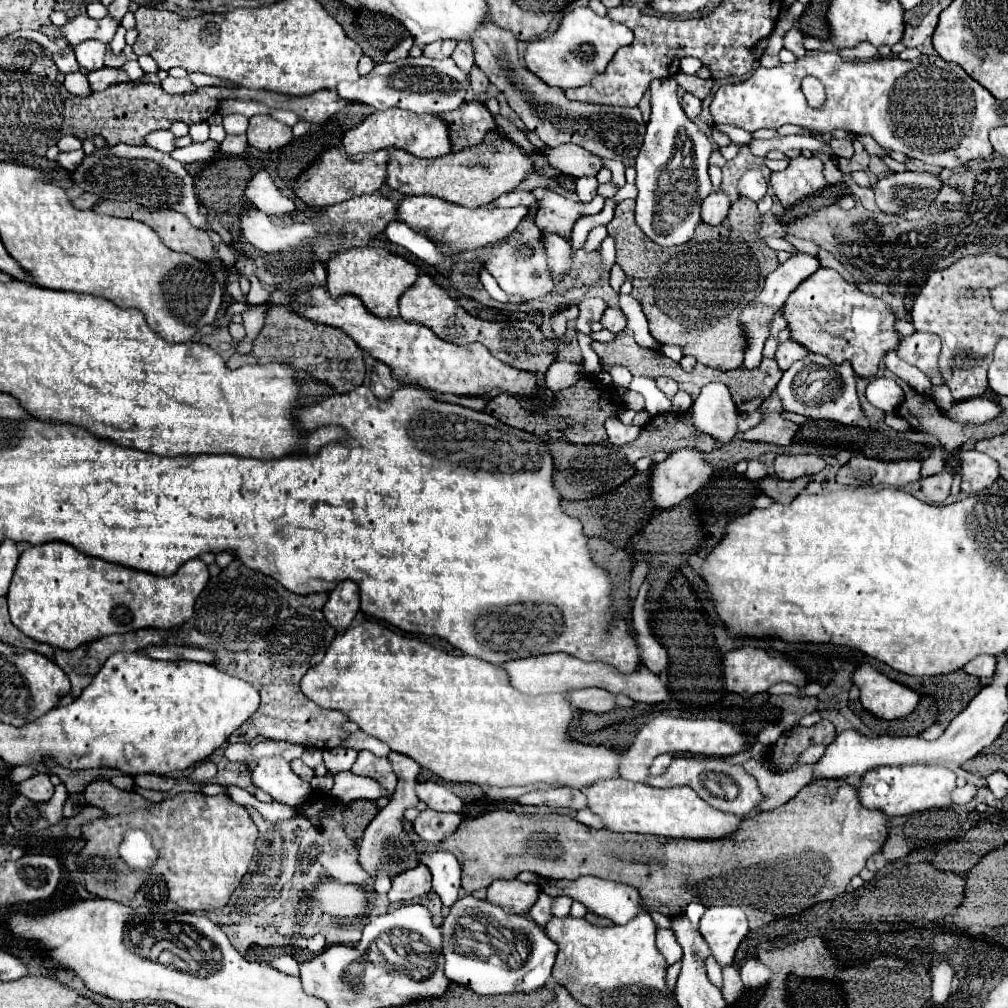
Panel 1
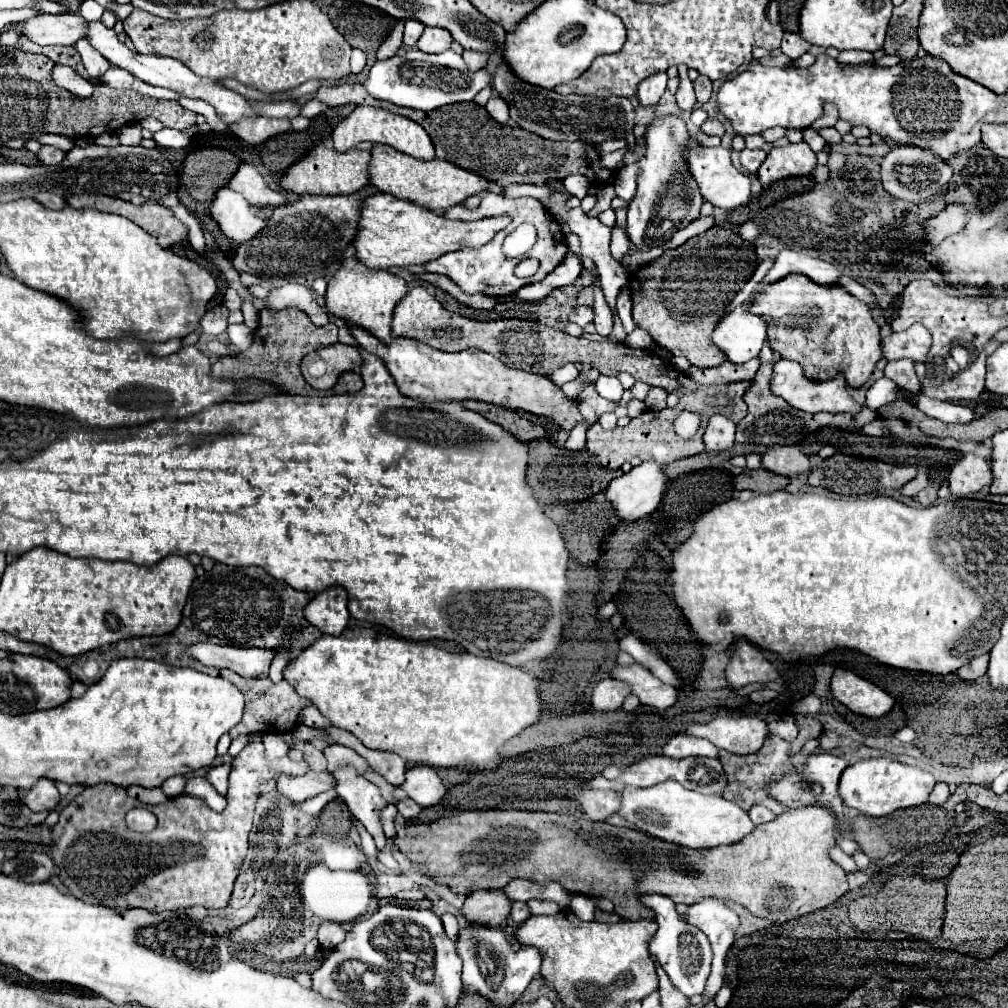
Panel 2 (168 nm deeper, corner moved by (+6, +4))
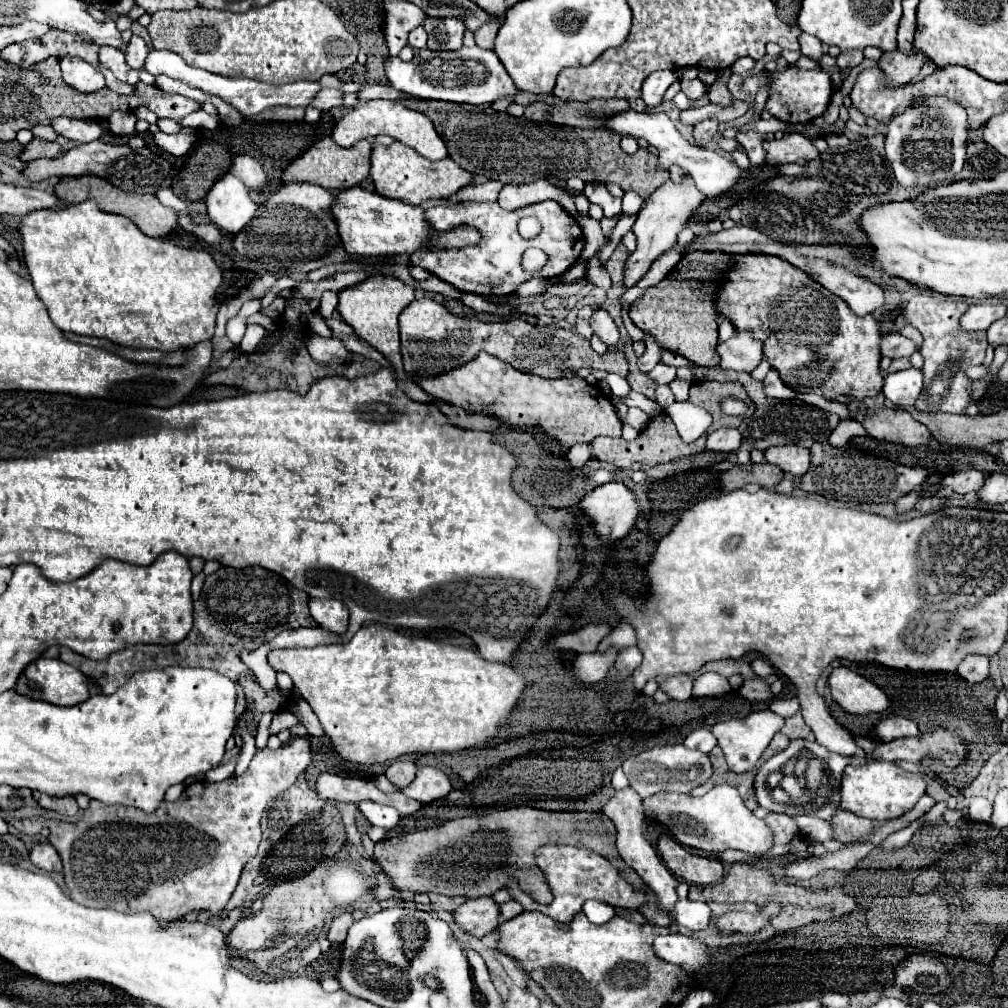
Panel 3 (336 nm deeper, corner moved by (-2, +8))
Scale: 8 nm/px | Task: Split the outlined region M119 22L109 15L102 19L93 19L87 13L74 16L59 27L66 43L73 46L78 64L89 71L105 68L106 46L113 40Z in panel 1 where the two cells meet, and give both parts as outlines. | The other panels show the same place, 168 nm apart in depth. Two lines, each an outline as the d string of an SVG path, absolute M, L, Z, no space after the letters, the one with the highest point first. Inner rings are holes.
M87 13L74 16L59 27L62 38L70 46L77 46L79 42L86 40L99 40L103 44L109 44L113 40L119 22L109 15L102 19L93 19Z
M86 40L73 46L73 53L80 67L89 71L98 71L105 68L106 46L107 44L103 44L99 40Z

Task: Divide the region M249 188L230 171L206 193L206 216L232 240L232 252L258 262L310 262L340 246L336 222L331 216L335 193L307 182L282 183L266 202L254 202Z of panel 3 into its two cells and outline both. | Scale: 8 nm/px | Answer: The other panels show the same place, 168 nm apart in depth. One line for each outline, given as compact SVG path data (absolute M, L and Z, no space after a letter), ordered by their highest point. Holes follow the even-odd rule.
M230 171L219 178L206 193L206 216L226 236L240 232L258 212L260 202L254 202L249 188Z
M307 182L282 183L278 189L268 194L270 198L260 202L258 212L252 221L240 229L240 232L230 236L232 240L232 252L238 252L248 260L258 262L310 262L325 257L334 248L340 246L340 238L336 222L331 216L332 202L335 193L328 191L322 186Z

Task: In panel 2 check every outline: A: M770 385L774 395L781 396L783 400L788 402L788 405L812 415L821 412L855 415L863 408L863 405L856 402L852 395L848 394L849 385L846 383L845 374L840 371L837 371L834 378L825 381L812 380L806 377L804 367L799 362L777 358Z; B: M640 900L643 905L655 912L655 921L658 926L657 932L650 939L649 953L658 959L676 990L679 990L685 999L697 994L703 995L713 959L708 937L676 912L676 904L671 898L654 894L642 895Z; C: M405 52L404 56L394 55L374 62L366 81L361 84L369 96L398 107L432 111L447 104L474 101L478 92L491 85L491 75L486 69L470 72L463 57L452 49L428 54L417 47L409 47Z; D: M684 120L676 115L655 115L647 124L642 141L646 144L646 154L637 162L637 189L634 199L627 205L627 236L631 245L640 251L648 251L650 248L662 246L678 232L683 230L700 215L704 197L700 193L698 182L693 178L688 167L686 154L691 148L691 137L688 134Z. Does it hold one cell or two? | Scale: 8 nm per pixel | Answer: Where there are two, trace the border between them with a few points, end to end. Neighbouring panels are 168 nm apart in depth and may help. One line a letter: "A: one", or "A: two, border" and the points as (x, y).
A: one
B: one
C: one
D: one

